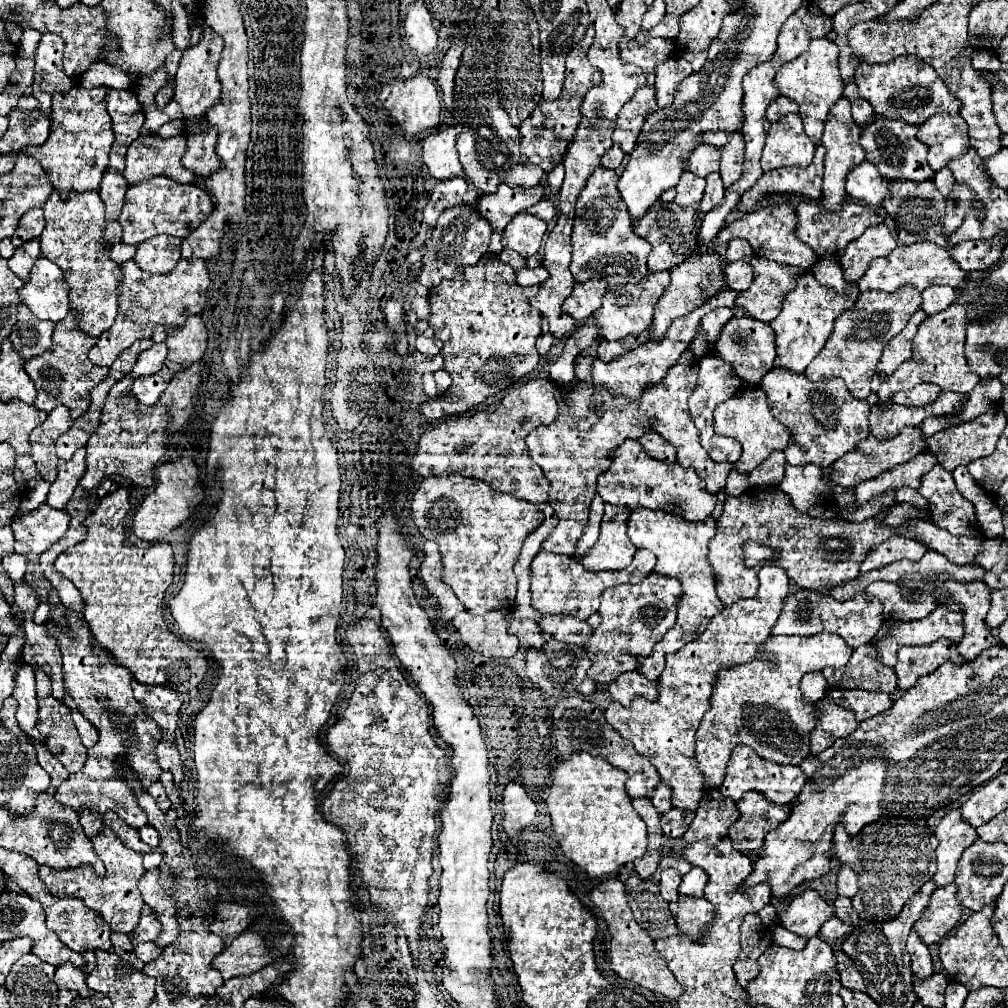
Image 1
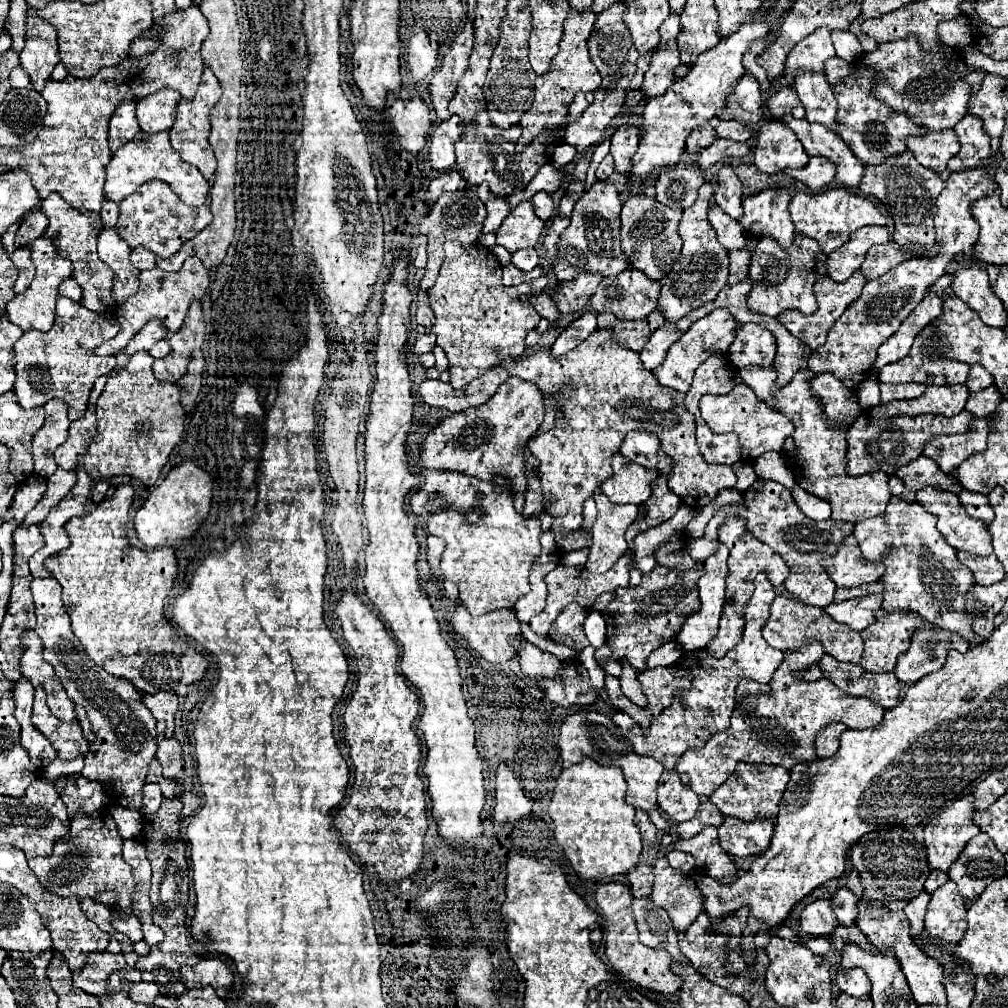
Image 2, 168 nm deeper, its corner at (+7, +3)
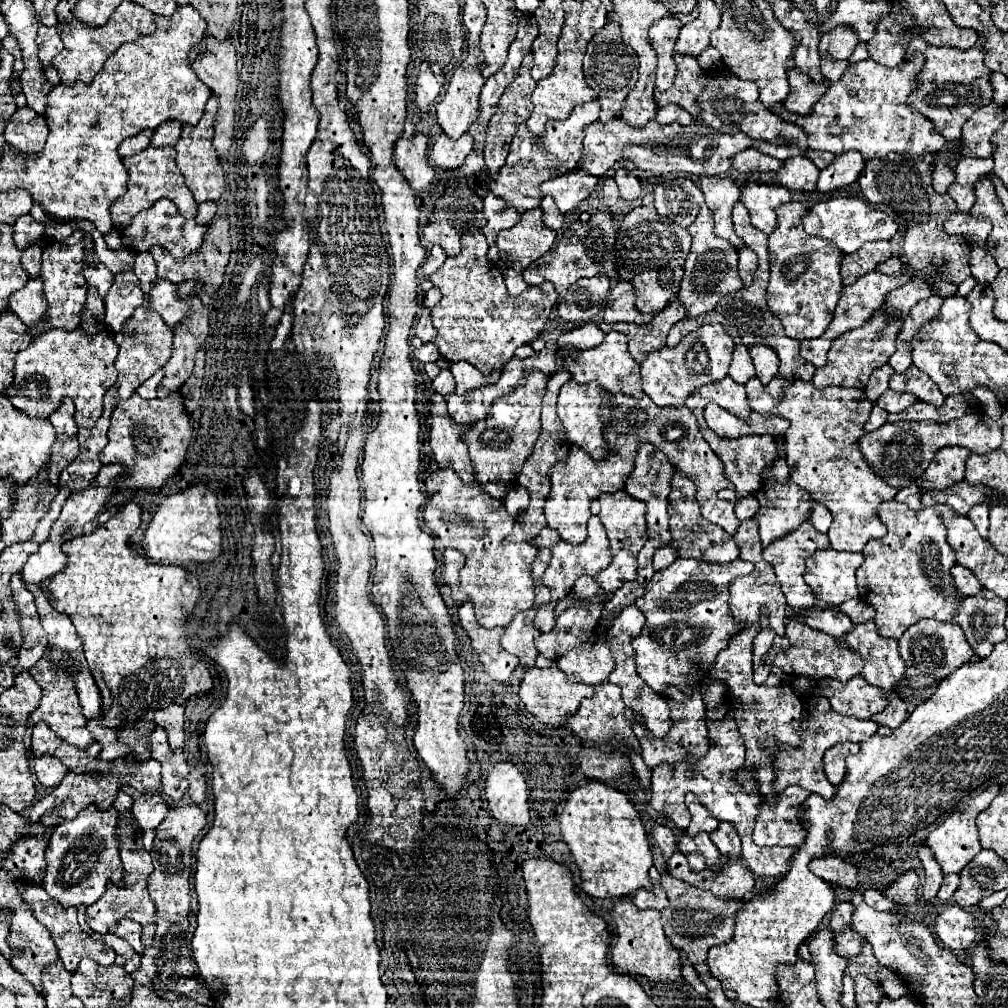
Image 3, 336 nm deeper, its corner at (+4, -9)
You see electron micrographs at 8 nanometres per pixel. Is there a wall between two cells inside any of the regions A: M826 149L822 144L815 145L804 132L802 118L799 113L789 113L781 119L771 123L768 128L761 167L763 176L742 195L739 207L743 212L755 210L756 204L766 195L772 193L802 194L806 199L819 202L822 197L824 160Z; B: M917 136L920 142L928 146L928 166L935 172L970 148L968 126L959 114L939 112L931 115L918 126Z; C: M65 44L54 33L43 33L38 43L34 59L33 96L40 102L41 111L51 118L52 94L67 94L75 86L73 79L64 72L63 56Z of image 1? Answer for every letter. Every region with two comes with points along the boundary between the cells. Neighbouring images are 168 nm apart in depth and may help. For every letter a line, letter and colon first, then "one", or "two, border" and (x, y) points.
A: two, border (817, 145), (811, 162), (806, 166), (782, 166), (763, 172)
B: one
C: one

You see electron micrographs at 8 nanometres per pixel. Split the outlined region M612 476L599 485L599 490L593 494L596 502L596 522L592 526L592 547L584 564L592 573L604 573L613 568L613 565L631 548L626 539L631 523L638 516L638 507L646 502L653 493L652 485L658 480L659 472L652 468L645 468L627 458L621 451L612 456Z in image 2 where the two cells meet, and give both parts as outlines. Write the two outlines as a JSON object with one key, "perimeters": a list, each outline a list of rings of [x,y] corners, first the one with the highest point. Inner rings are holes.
{"perimeters":[[[[621,451],[612,456],[612,476],[599,485],[600,492],[618,505],[633,504],[639,507],[653,493],[652,485],[659,472],[645,468],[627,458]]],[[[596,491],[593,494],[596,502],[596,522],[592,526],[592,547],[584,564],[592,573],[604,573],[631,548],[626,539],[631,523],[638,516],[638,507],[633,504],[618,505]]]]}

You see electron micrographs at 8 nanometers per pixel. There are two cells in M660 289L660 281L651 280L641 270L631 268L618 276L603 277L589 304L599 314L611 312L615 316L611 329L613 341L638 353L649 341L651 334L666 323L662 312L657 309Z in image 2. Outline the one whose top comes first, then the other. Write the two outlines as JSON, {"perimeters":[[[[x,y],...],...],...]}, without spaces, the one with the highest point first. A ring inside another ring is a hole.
{"perimeters":[[[[631,268],[618,276],[603,277],[589,304],[599,314],[611,312],[618,322],[641,321],[647,319],[653,310],[657,309],[660,289],[660,281],[651,280],[641,270]]],[[[658,309],[653,310],[652,315],[645,320],[636,322],[618,322],[617,319],[612,324],[612,339],[615,343],[633,352],[638,353],[649,341],[651,334],[657,328],[664,327],[665,319]]]]}

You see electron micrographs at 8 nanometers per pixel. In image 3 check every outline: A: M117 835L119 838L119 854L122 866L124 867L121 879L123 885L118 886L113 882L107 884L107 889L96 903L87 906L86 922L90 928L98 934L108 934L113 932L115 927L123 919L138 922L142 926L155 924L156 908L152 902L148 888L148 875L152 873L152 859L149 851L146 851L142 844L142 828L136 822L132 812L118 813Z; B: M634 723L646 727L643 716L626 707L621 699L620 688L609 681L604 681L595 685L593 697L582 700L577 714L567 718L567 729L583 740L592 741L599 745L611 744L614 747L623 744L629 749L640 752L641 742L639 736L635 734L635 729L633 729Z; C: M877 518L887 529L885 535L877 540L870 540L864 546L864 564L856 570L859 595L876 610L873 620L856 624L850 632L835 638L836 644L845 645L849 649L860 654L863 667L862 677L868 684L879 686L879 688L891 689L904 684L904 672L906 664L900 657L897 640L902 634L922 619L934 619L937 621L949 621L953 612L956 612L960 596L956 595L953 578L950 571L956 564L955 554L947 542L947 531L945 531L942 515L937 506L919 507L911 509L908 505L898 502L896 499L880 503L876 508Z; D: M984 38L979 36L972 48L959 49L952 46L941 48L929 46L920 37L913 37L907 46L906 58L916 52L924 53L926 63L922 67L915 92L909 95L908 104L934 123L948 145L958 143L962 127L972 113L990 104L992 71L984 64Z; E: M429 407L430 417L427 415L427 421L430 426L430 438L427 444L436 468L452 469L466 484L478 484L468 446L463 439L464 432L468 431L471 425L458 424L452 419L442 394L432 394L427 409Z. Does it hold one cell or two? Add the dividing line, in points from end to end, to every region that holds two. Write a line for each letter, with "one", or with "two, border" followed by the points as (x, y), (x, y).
A: one
B: one
C: two, border (873, 620), (876, 631), (882, 637), (896, 641)
D: one
E: one

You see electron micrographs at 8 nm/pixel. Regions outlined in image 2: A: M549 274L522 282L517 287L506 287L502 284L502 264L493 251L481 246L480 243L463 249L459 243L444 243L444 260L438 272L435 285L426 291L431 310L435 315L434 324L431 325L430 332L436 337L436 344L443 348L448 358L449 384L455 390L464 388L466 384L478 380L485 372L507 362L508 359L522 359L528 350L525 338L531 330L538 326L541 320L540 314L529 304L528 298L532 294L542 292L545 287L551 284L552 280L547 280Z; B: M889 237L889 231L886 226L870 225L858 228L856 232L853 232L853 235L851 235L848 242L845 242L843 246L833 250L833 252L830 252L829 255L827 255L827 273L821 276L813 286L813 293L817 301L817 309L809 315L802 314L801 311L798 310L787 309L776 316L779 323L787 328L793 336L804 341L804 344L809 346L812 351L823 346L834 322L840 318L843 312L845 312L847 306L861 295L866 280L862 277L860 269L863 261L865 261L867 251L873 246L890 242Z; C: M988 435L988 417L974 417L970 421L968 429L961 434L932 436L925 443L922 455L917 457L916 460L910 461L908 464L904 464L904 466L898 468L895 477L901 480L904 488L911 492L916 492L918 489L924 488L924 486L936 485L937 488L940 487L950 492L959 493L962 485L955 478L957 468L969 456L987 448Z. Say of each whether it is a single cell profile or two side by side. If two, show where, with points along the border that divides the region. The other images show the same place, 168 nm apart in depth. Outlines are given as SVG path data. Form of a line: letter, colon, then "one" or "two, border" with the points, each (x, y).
A: one
B: two, border (859, 271), (855, 271), (843, 281), (837, 281), (826, 273)
C: two, border (922, 455), (929, 457), (945, 473), (954, 476)

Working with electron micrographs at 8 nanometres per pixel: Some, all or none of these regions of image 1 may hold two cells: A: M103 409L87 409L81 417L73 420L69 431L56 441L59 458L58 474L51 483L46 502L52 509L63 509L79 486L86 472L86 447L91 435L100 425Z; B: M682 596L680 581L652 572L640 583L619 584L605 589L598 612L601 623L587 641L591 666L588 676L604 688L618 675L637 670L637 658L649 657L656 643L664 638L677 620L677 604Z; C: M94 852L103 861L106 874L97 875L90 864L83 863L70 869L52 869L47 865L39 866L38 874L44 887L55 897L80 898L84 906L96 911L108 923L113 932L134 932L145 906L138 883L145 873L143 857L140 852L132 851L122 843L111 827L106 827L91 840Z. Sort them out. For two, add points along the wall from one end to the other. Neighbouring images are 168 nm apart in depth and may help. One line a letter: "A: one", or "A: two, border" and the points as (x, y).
A: two, border (85, 447), (81, 446), (68, 460), (59, 460)
B: one
C: one

